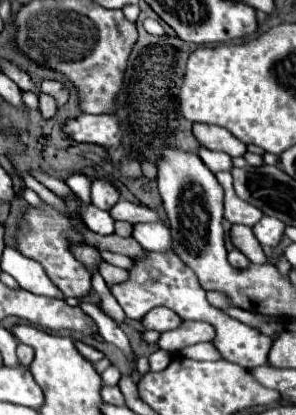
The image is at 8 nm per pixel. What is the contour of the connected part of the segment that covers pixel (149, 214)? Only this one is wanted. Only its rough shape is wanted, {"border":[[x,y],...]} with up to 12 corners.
{"border":[[123,198],[109,210],[129,224],[159,222],[155,210]]}

